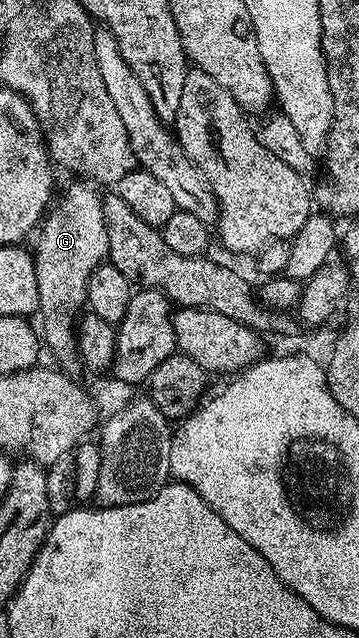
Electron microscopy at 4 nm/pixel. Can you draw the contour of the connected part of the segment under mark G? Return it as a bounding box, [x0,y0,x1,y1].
[33,181,109,372]

